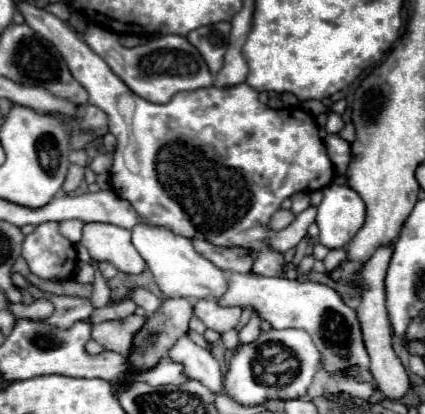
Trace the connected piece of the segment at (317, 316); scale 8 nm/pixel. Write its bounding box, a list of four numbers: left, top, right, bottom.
[218,274,372,384]

